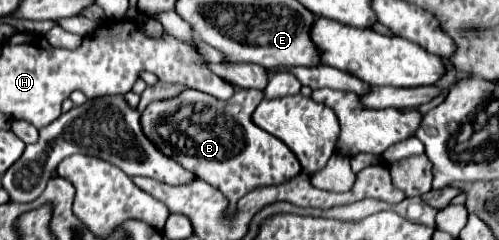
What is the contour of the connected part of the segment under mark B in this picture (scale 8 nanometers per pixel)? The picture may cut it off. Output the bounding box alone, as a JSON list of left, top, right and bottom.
[140,89,300,203]

